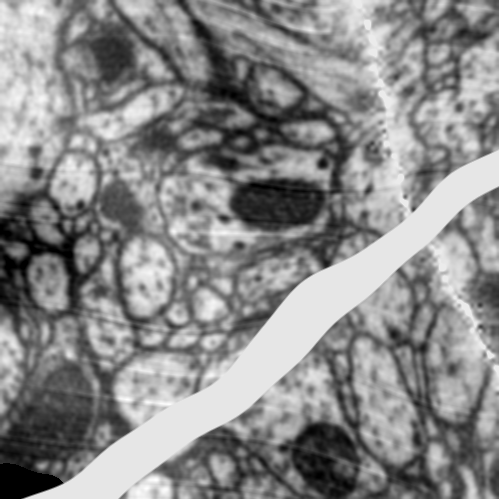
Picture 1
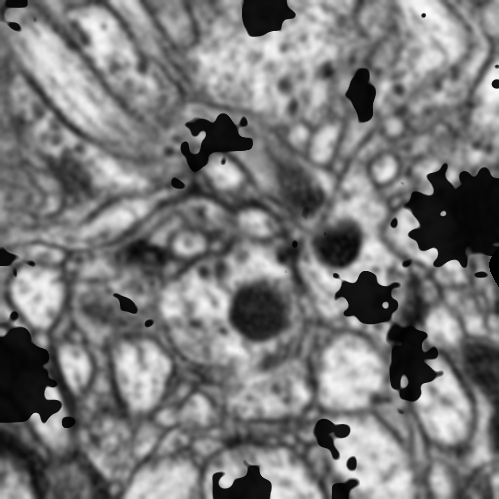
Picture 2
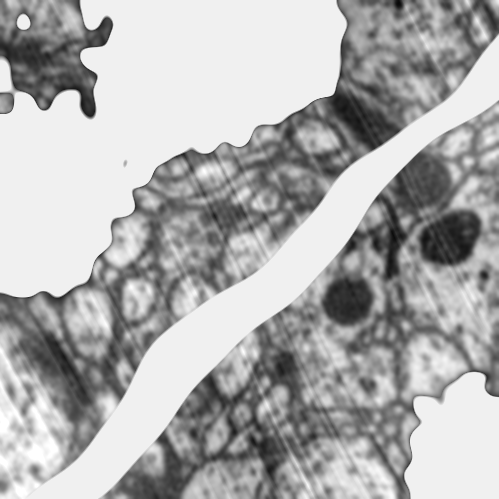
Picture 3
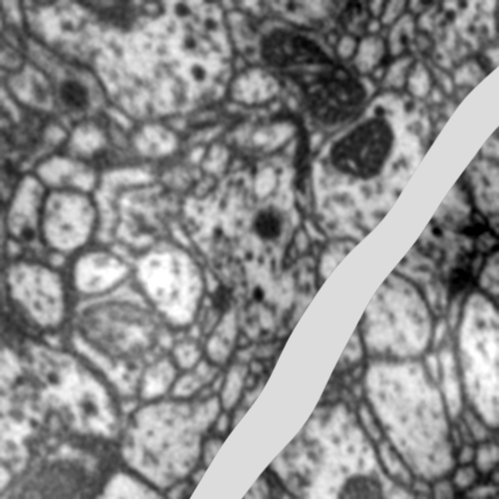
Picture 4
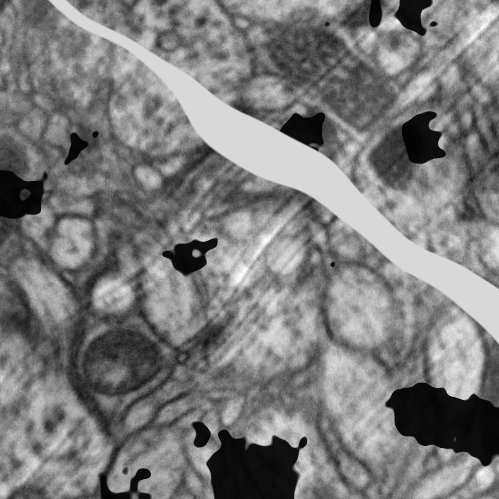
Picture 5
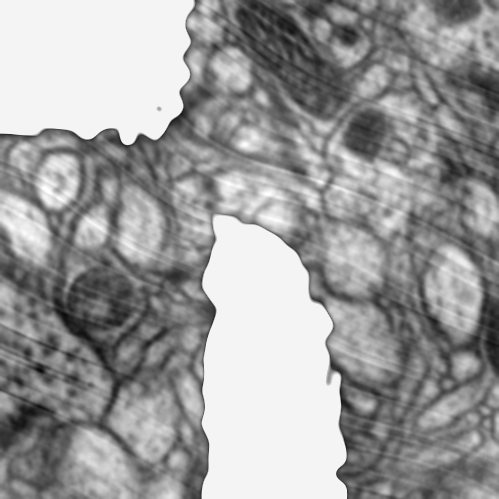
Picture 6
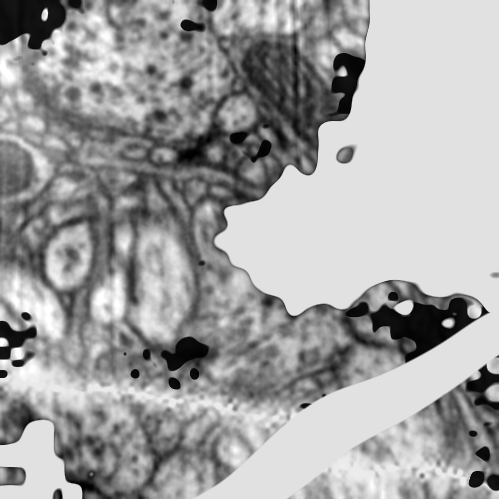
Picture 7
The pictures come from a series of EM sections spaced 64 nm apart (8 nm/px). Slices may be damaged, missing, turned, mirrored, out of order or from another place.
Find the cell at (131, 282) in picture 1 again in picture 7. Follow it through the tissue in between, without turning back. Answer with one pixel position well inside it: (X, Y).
(162, 273)

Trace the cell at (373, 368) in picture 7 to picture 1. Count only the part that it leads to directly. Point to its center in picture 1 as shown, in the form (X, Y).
(389, 424)

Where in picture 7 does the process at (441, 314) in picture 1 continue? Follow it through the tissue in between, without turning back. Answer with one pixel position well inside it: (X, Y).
(498, 369)

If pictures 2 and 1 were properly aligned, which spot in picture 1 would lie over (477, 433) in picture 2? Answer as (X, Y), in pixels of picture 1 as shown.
(478, 410)

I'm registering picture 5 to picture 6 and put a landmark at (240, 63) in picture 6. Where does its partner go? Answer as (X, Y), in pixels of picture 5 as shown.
(271, 86)

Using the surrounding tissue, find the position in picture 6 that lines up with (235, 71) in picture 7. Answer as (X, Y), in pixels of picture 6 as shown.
(227, 17)

